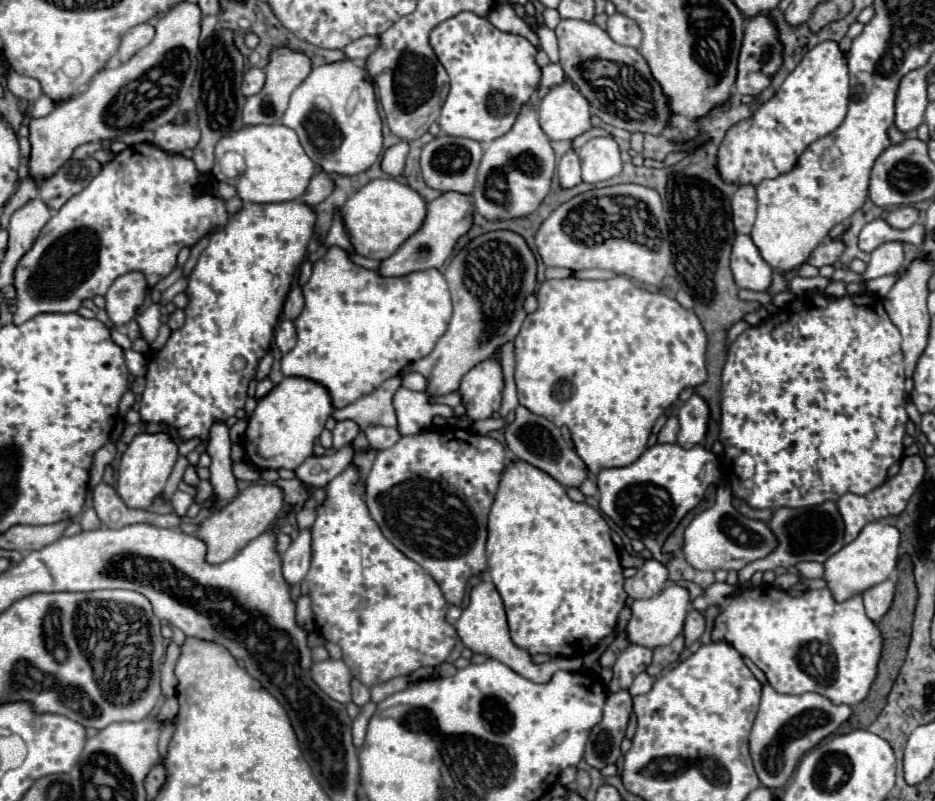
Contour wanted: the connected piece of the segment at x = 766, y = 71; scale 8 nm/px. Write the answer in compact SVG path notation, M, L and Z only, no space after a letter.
M762 15L750 19L746 23L746 33L744 33L744 41L742 41L740 57L738 57L736 91L740 95L752 95L752 97L760 95L762 89L766 89L770 85L770 79L778 71L780 65L782 65L782 43L778 41L774 21L768 17L762 17Z

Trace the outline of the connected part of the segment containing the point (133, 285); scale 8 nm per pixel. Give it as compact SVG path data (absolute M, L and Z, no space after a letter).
M126 273L110 285L108 293L104 295L106 313L116 327L122 327L136 317L136 313L144 301L146 287L148 285L146 285L146 279L142 277L142 273Z

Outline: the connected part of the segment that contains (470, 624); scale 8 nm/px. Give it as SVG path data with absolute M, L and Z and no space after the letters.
M480 581L470 591L470 601L464 607L460 619L456 621L456 631L458 631L460 639L462 639L462 643L468 649L472 649L472 653L482 653L482 655L488 655L490 659L502 661L504 665L508 665L510 669L514 669L518 675L522 675L522 677L526 677L526 679L530 679L534 683L548 683L556 671L578 671L583 665L582 657L557 657L542 664L532 663L530 655L524 649L518 649L510 641L504 605L502 605L502 599L500 599L498 591L494 589L494 585L490 581Z

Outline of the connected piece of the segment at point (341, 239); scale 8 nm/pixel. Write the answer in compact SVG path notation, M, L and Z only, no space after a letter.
M334 209L332 227L330 227L330 233L328 233L328 237L326 237L326 245L328 245L328 247L330 247L330 245L338 245L338 247L342 247L342 249L354 253L354 249L350 249L350 241L346 241L346 233L344 233L344 229L342 229L340 209Z

